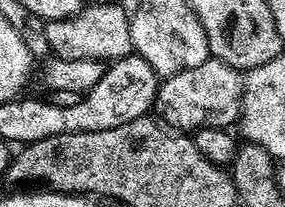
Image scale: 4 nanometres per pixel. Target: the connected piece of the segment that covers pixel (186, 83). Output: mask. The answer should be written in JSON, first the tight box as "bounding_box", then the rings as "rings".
{"bounding_box":[156,57,243,132],"rings":[[[211,57],[196,68],[188,68],[165,79],[158,87],[156,114],[171,131],[193,132],[201,128],[230,128],[242,112],[243,75],[234,67]]]}

